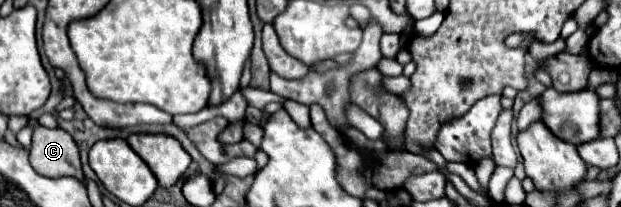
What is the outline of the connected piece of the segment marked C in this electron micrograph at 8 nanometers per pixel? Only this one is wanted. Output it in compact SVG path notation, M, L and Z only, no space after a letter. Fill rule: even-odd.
M38 126L34 130L30 146L30 164L36 172L50 178L74 176L84 180L78 146L62 128L50 130Z

